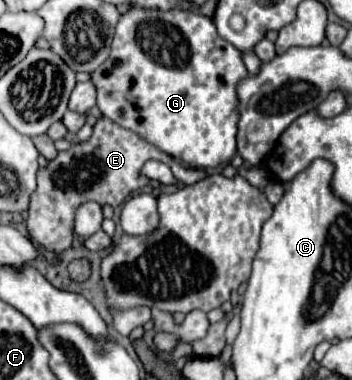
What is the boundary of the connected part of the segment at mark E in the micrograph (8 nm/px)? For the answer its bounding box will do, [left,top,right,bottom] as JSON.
[27,117,205,253]

